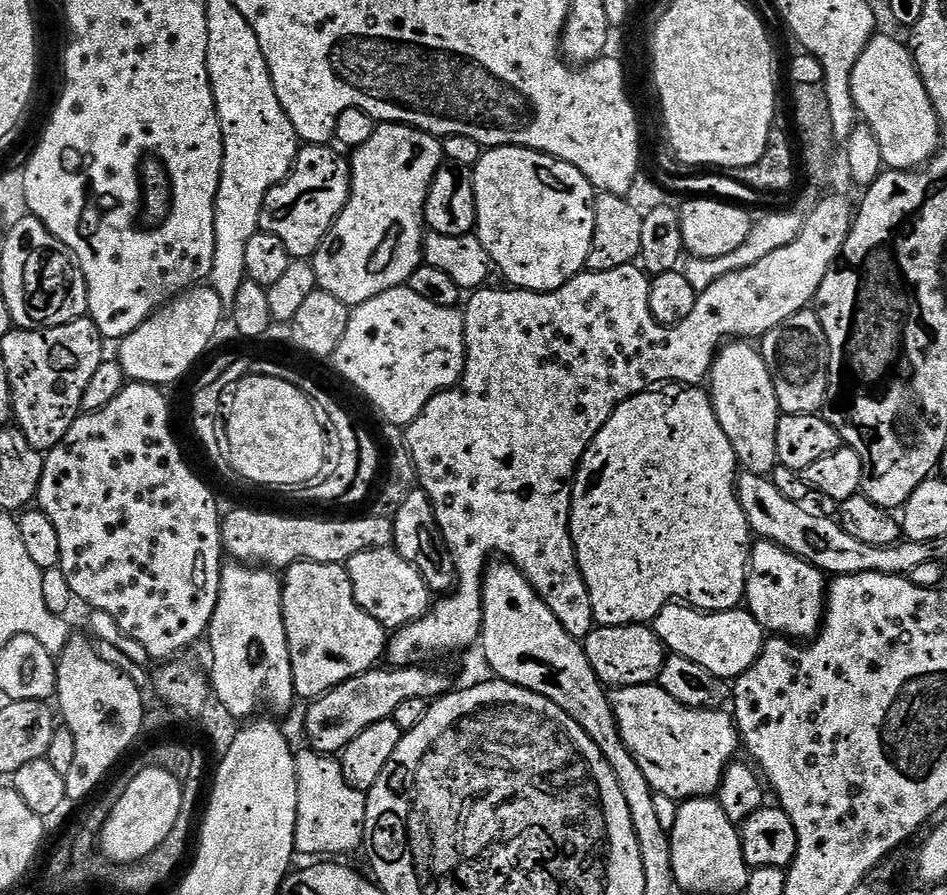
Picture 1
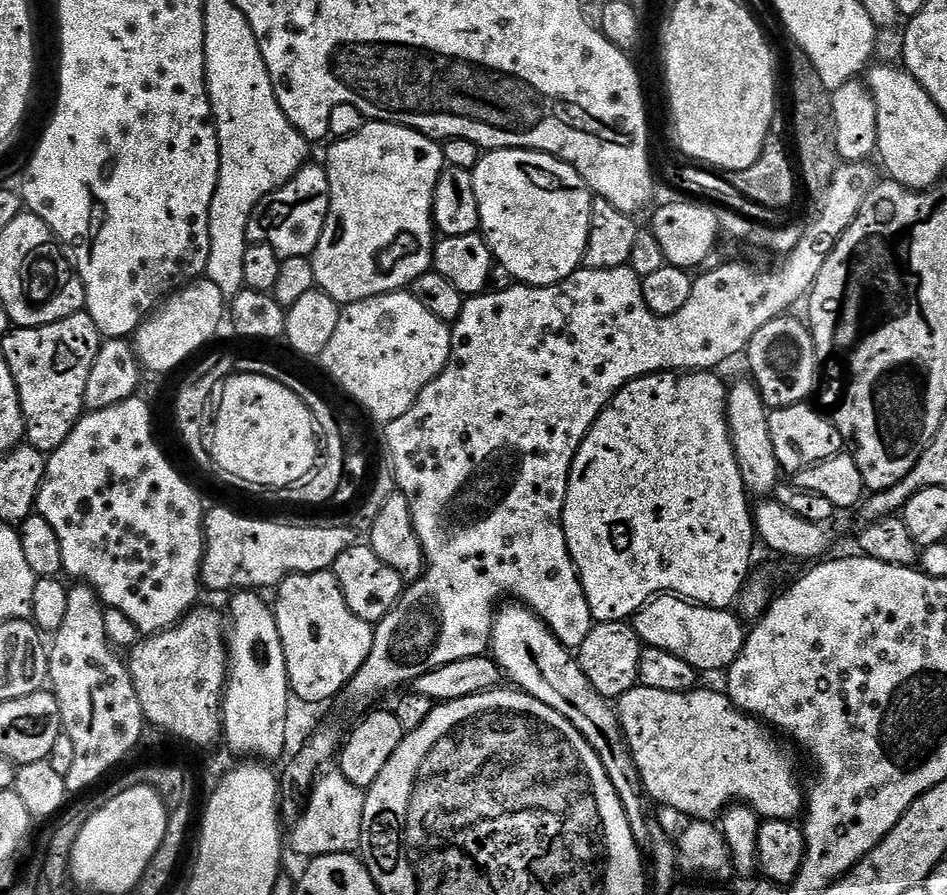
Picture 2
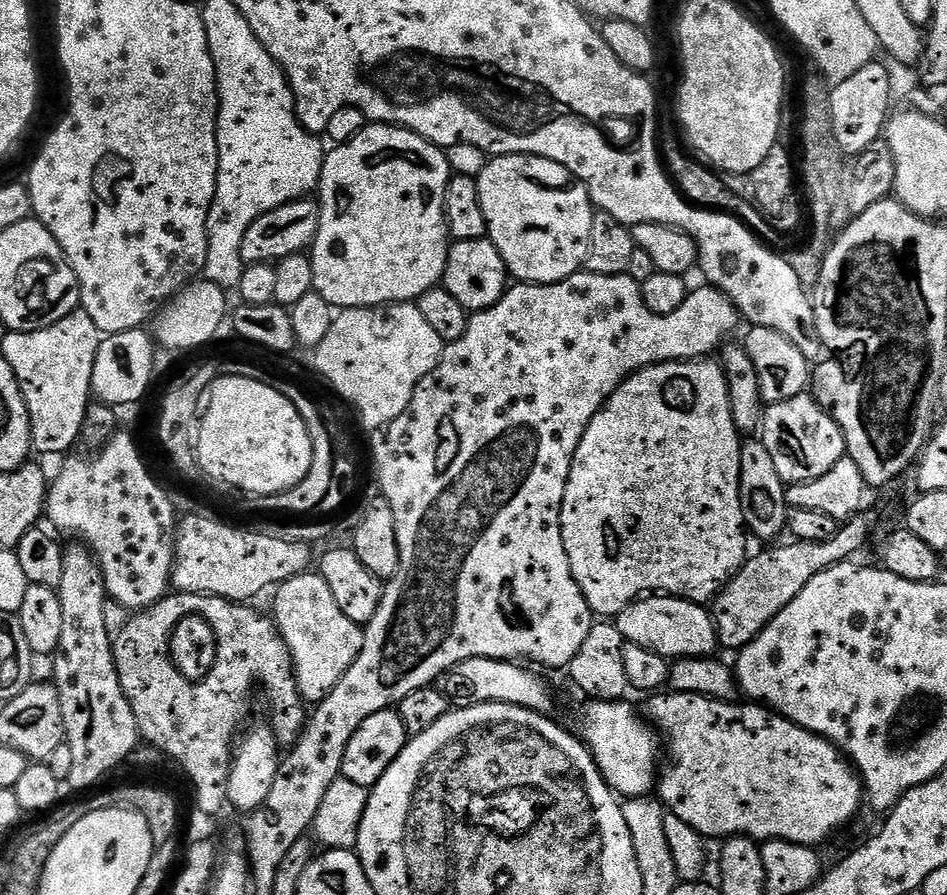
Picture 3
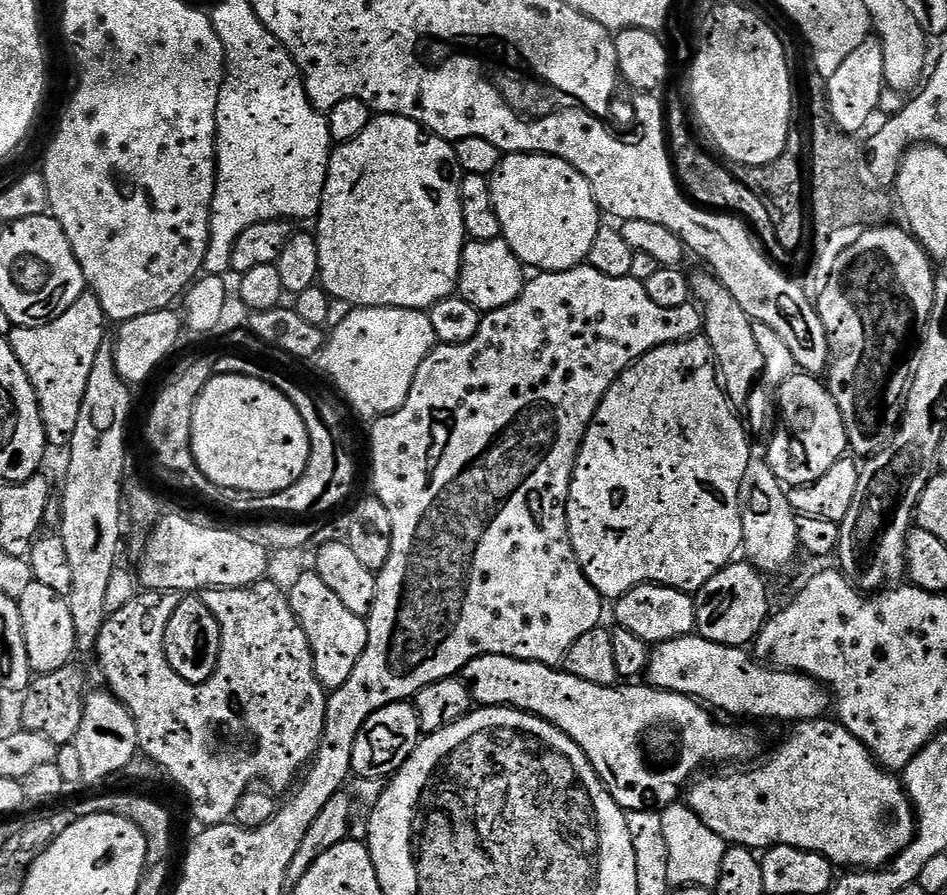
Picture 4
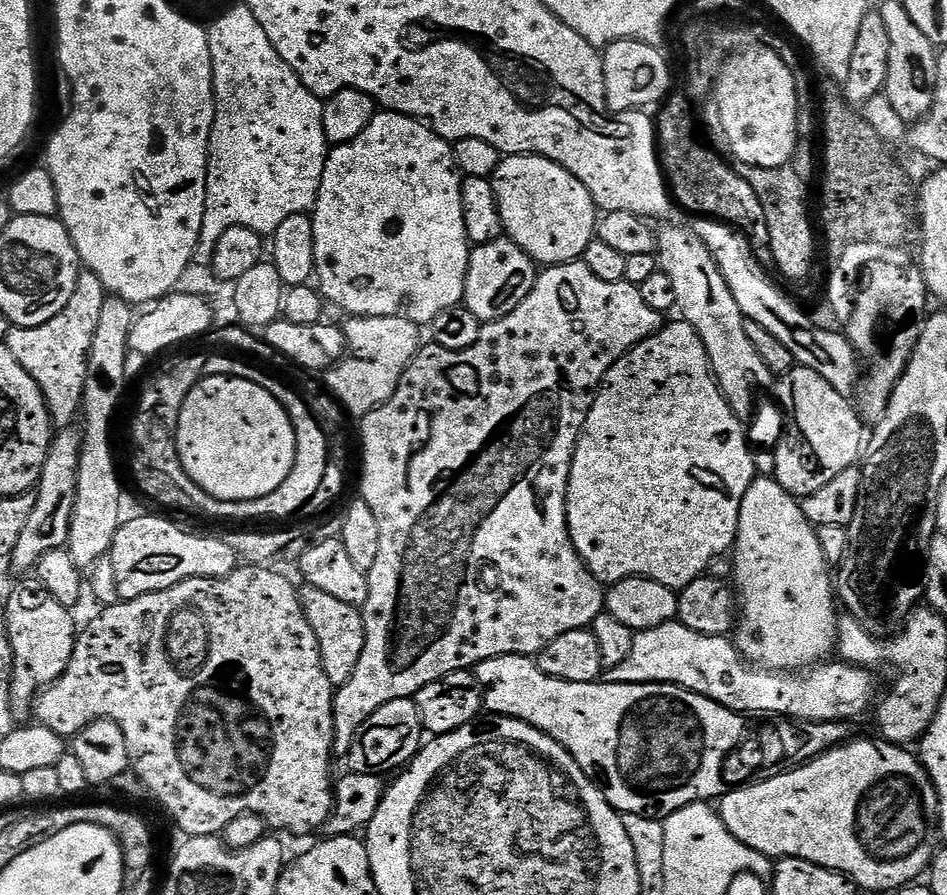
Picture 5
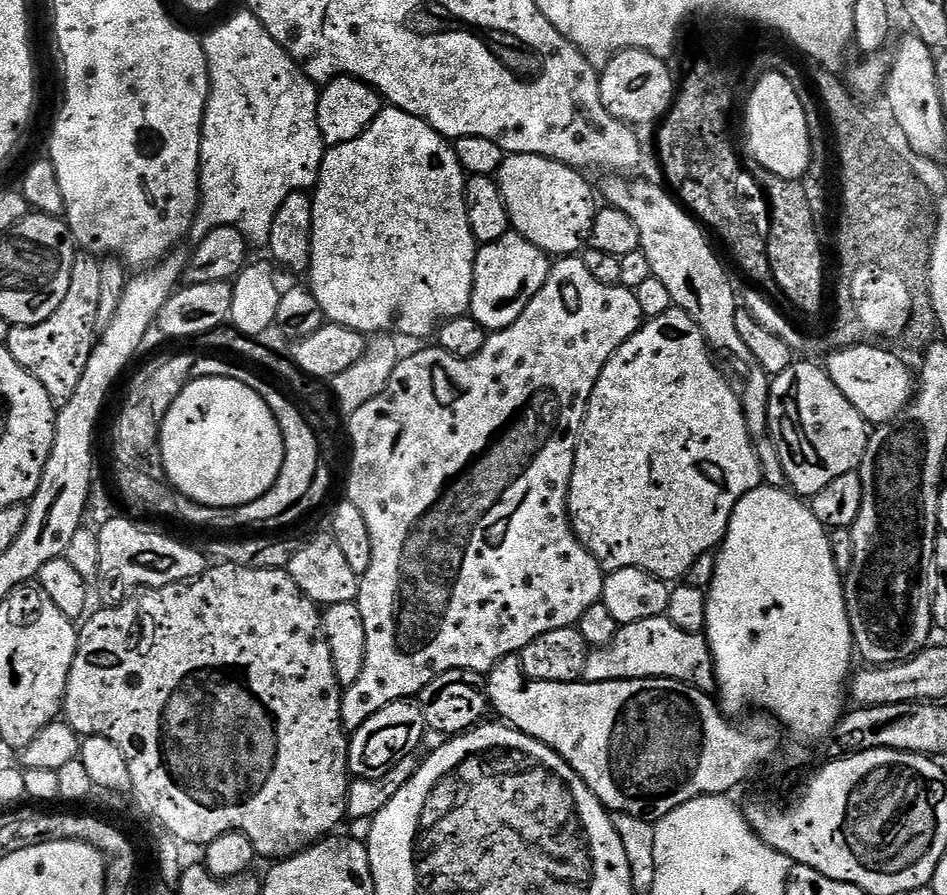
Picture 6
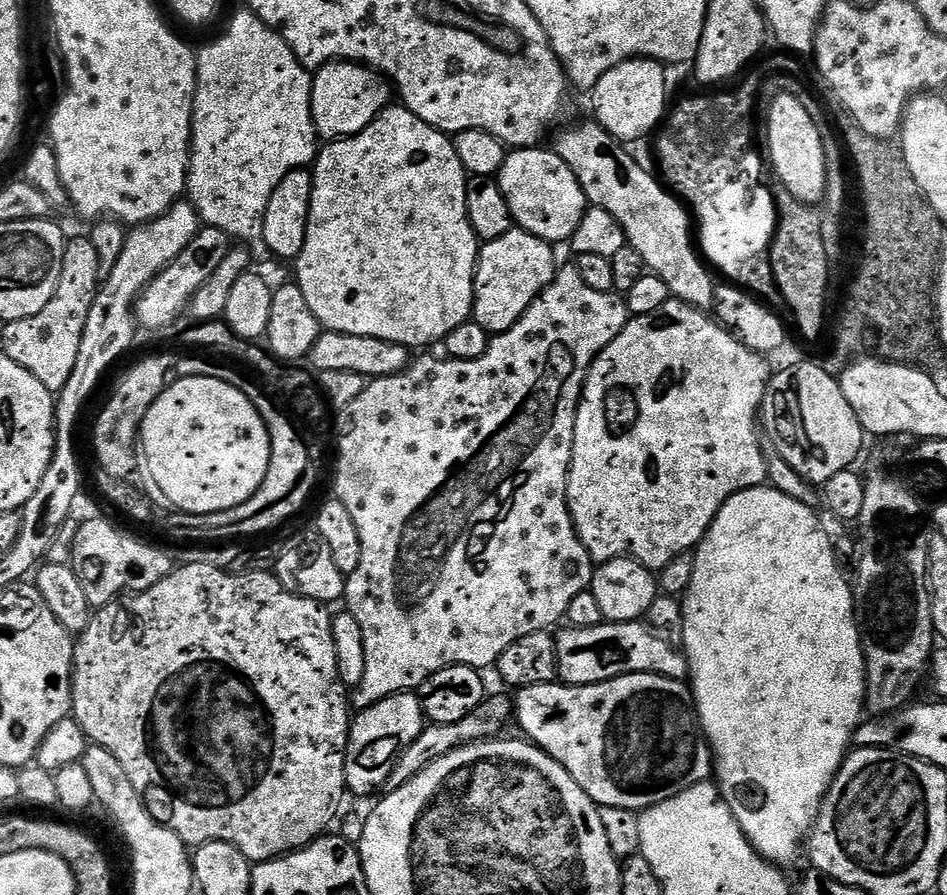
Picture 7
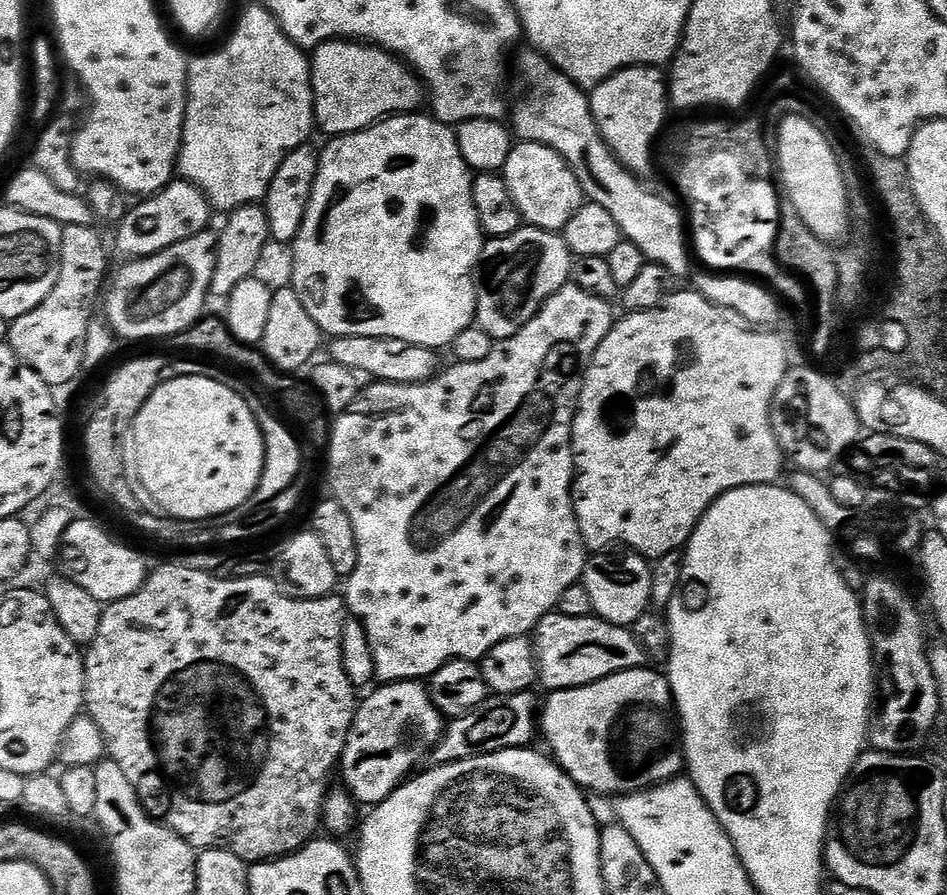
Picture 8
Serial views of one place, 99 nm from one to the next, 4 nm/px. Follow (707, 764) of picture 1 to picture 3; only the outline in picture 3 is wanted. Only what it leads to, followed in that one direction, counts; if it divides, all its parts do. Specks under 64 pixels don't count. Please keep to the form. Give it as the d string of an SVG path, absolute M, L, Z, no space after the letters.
M669 691L667 693L668 696L664 696L665 694L656 694L651 697L652 700L648 704L648 712L646 711L646 716L649 721L659 731L662 733L663 739L666 741L666 752L672 755L672 761L667 761L666 767L659 773L658 776L658 799L660 803L662 803L671 815L677 816L678 818L682 818L682 822L686 822L686 826L690 826L695 832L699 832L701 836L705 838L711 838L711 836L720 836L719 838L727 838L729 836L751 836L753 840L757 842L763 842L766 840L790 840L795 844L807 844L809 846L820 846L820 843L823 840L828 840L832 836L832 831L835 828L840 828L843 824L848 824L852 819L855 818L856 815L860 812L860 804L862 808L862 801L865 799L866 793L864 790L864 785L853 765L850 763L847 756L844 755L843 752L840 751L839 748L836 747L835 744L832 743L831 740L824 739L823 736L819 736L818 734L811 732L810 730L806 730L802 726L798 726L794 722L790 722L785 716L779 716L776 712L773 712L771 708L759 703L759 702L743 702L744 704L732 704L733 701L731 699L726 700L717 700L714 696L703 696L702 694L698 694L697 692L673 692Z

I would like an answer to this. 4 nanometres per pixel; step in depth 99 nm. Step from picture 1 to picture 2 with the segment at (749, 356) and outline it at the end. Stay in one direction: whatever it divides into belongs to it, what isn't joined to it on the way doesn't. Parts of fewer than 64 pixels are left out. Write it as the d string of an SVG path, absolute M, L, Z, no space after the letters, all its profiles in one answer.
M733 383L728 389L728 429L732 435L734 454L745 489L753 497L768 498L775 493L777 484L781 483L782 469L778 462L778 454L774 454L774 441L770 438L770 409L760 397L755 383L747 383Z

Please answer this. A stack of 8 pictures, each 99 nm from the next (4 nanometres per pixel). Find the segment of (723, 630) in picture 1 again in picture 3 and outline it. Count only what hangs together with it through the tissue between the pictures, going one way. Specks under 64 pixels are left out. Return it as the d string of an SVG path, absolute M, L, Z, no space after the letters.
M645 594L619 612L614 623L627 643L646 646L646 650L654 650L654 654L666 657L669 662L693 656L708 658L718 648L711 611L705 605L684 600L681 596Z

